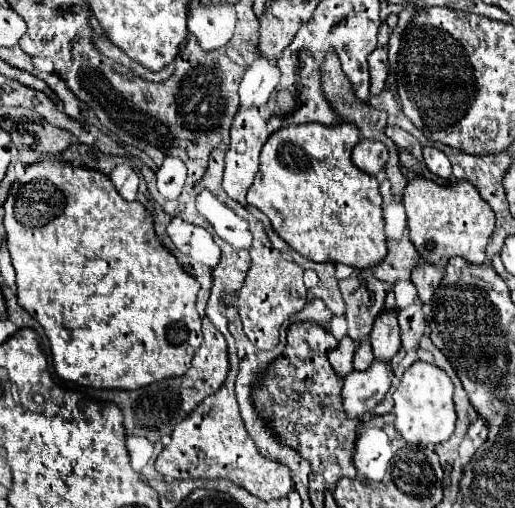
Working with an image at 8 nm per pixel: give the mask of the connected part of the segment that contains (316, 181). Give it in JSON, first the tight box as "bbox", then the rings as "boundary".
{"bbox":[248,123,386,269],"boundary":[[[304,123],[304,125],[288,125],[288,127],[282,127],[278,129],[276,133],[272,133],[268,137],[268,141],[264,143],[262,147],[262,153],[260,153],[260,169],[254,177],[254,183],[250,185],[248,189],[248,205],[254,205],[258,207],[272,223],[274,231],[292,247],[296,249],[302,257],[308,257],[316,263],[344,263],[344,265],[350,265],[354,269],[370,269],[374,265],[378,265],[382,259],[384,259],[384,253],[386,253],[386,235],[384,235],[384,215],[382,215],[382,195],[380,195],[380,189],[378,189],[378,181],[376,177],[360,171],[354,163],[352,163],[352,149],[354,145],[360,141],[360,133],[356,129],[356,125],[352,123],[336,123],[336,125],[322,125],[322,123]]]}

